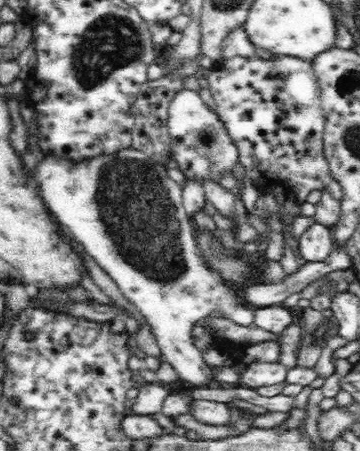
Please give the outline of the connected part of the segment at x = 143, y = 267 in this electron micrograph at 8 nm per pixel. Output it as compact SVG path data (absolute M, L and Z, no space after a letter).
M132 148L77 163L52 156L40 157L37 166L36 180L40 182L38 185L42 202L54 212L57 222L74 232L72 238L82 244L85 252L94 258L117 284L123 296L148 321L164 364L173 367L188 387L218 384L212 376L212 369L206 366L202 352L194 345L193 330L214 310L222 312L224 317L235 324L250 326L253 325L255 310L244 305L240 301L240 291L230 288L198 253L195 229L183 206L182 189L170 179L166 166Z

